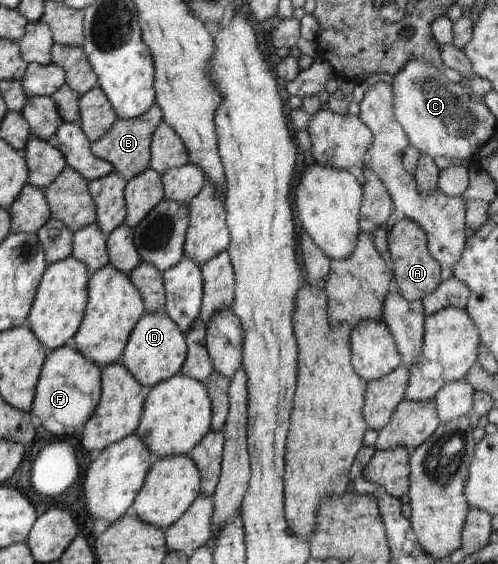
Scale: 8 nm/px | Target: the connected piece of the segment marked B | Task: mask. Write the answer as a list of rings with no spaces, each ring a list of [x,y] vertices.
[[[153,104],[153,107],[141,116],[117,119],[99,140],[90,143],[91,152],[97,158],[110,162],[114,166],[114,172],[128,181],[150,168],[152,134],[162,121],[161,109],[157,104]]]

